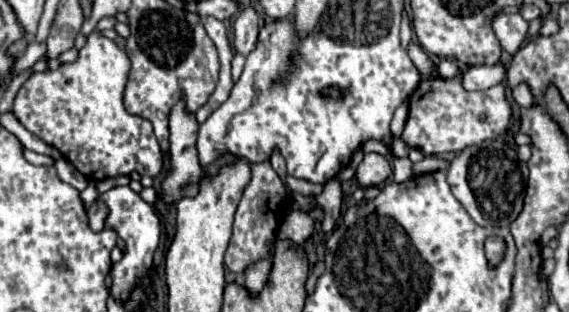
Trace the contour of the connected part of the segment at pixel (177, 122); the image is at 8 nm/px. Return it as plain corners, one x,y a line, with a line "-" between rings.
180,99
172,111
170,111
170,169
166,177
162,179
162,201
168,205
178,203
184,197
196,197
198,183
202,177
202,167
198,163
198,151
196,151
196,139
198,139
198,121
194,113
186,111
186,101

